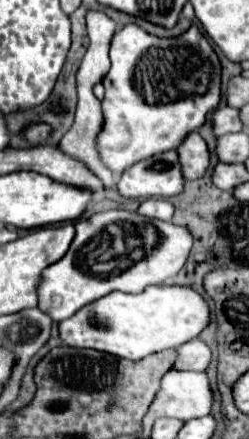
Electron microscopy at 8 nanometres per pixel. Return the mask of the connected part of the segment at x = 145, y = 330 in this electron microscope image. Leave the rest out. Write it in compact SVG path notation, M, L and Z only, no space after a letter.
M160 285L148 287L138 295L108 293L94 303L84 305L72 317L60 323L60 339L70 347L96 349L126 357L132 361L144 359L152 353L180 347L196 339L210 323L210 307L206 299L186 285Z

